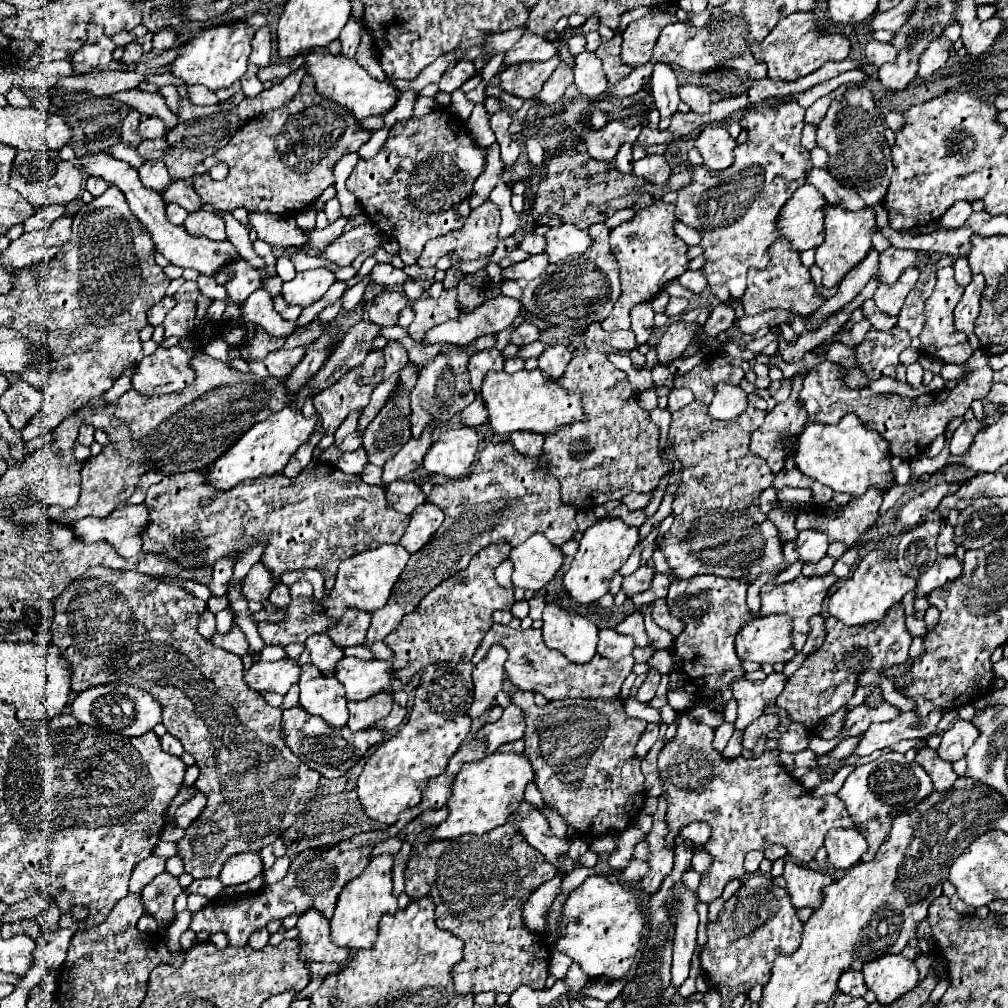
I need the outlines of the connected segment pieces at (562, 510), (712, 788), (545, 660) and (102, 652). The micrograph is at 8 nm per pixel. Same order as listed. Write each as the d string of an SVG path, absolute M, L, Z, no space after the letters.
M510 442L488 444L480 452L470 474L436 484L428 502L442 508L444 522L430 542L410 556L402 576L392 588L388 604L372 612L366 642L384 640L398 626L404 614L410 614L432 588L464 570L478 550L488 544L502 540L516 546L534 532L542 532L554 546L568 542L576 530L576 510L562 502L560 484L550 476L544 464L546 454L530 458L522 456Z
M682 714L682 716L680 716L680 722L678 722L678 732L676 732L674 740L666 742L666 746L664 746L664 748L660 750L660 754L658 754L658 770L660 770L660 778L662 778L662 796L664 796L664 798L666 798L666 802L668 802L668 810L666 810L666 824L668 824L668 830L670 830L670 832L668 832L668 836L666 836L666 846L668 846L668 848L672 848L674 838L678 836L678 830L680 830L682 826L686 826L686 824L694 822L694 820L706 822L706 824L712 828L712 834L710 834L710 840L708 840L710 854L712 854L712 868L710 868L710 874L708 874L708 882L700 882L700 890L698 890L698 898L700 898L702 902L710 904L714 898L718 898L718 896L722 894L722 888L726 886L726 882L728 882L728 880L732 880L732 878L740 878L742 874L746 874L746 872L744 872L744 856L746 856L750 850L766 850L770 844L782 844L782 846L786 846L786 848L788 848L788 854L790 854L790 856L798 858L800 862L810 862L810 860L816 856L816 850L824 844L824 836L826 836L826 832L828 832L830 828L840 828L840 826L850 826L850 828L854 828L854 824L852 824L852 820L850 820L850 816L848 816L848 812L846 812L846 808L844 808L844 804L842 804L842 800L840 800L840 798L836 798L836 796L812 798L812 796L810 796L810 792L808 792L808 790L804 790L804 786L802 786L796 778L792 778L792 776L786 772L786 768L780 764L778 750L776 750L776 746L772 744L772 740L770 740L770 744L766 744L766 746L770 746L770 748L766 748L766 750L762 752L762 756L760 756L760 758L746 760L744 756L738 756L738 760L726 760L720 752L716 752L716 750L712 748L712 738L714 738L714 730L712 730L710 726L696 724L690 716Z
M492 624L492 628L486 632L484 640L478 644L474 656L472 656L472 664L478 664L490 646L500 644L510 652L510 660L505 663L505 671L508 679L514 686L520 690L530 690L530 692L538 692L542 694L546 700L554 702L554 700L562 700L562 698L588 698L588 700L610 700L616 698L620 694L622 682L626 680L626 676L632 672L634 666L634 658L626 656L618 662L606 660L604 656L596 654L592 658L592 662L578 666L574 662L568 662L560 652L550 650L544 646L542 642L542 632L540 630L514 630L510 626L502 626L502 624Z
M94 566L88 572L84 572L80 578L76 578L72 584L68 584L64 588L64 592L58 596L56 604L54 604L54 624L50 628L52 632L52 644L56 644L62 652L62 656L68 660L70 664L70 684L74 692L84 692L92 686L98 684L110 684L110 682L120 682L120 684L134 684L138 688L146 688L150 692L150 696L154 696L158 702L162 702L162 724L166 726L166 730L176 736L184 750L190 752L196 760L196 766L200 768L200 776L194 782L194 786L206 796L206 808L202 810L202 814L198 816L198 820L194 820L194 824L190 824L190 828L186 828L186 834L182 836L182 840L178 842L178 856L184 860L184 868L192 878L206 878L206 876L218 876L224 860L228 860L232 854L240 854L240 852L258 852L264 846L272 844L300 814L300 810L304 808L304 804L314 798L314 792L318 788L318 780L320 774L312 768L308 768L306 764L302 764L284 744L282 740L282 730L280 730L280 720L282 720L282 708L274 708L270 706L258 692L248 690L242 672L242 658L236 654L230 654L226 650L220 650L216 646L212 646L208 640L204 640L198 632L198 620L200 616L206 612L206 602L194 598L190 592L182 590L176 584L162 584L154 578L148 578L140 572L122 572L122 570L112 570L112 568L104 568L104 566Z

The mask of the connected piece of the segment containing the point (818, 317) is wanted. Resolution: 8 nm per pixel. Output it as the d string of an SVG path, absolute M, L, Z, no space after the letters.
M870 250L868 254L866 254L866 258L862 260L862 264L858 264L858 268L854 268L854 270L850 270L844 278L842 278L842 282L838 284L838 292L830 298L830 300L826 300L820 308L818 308L818 312L814 312L812 316L810 316L810 320L814 320L814 322L822 322L826 316L830 316L830 314L834 314L834 312L838 312L842 306L846 306L854 296L858 296L860 294L860 290L866 286L866 282L874 276L874 272L878 270L878 250Z

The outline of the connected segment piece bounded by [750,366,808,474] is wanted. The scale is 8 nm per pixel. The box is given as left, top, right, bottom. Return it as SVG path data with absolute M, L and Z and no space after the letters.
M802 366L800 368L800 372L792 378L792 394L790 394L790 398L786 400L786 402L782 402L782 404L776 404L774 406L774 410L770 410L768 414L766 414L766 420L764 420L764 424L752 434L752 442L750 442L750 450L754 452L754 454L758 454L758 456L762 456L766 462L768 462L768 466L770 466L770 470L776 474L776 472L780 472L780 470L784 470L784 460L786 460L786 452L790 452L790 448L792 448L792 444L794 444L794 440L798 438L798 434L802 432L802 428L806 426L806 422L808 422L808 416L806 416L806 408L802 408L802 402L798 400L798 392L802 390L802 380L804 380L804 376L806 376L806 368Z

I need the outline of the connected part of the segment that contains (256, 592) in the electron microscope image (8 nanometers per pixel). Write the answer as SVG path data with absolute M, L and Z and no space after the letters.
M254 564L242 582L242 594L248 602L264 602L274 586L272 574L262 564Z

